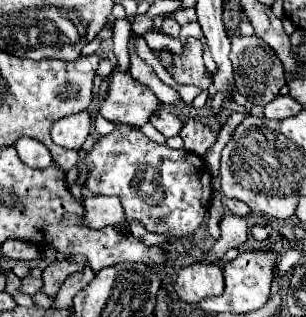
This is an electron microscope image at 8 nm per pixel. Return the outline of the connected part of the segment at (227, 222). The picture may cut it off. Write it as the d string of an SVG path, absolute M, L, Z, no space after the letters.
M227 215L221 221L221 237L219 241L203 255L203 261L207 263L219 263L221 257L233 249L233 247L241 247L249 237L249 227L247 221L243 217L235 217L235 215Z

